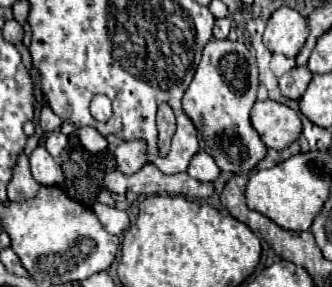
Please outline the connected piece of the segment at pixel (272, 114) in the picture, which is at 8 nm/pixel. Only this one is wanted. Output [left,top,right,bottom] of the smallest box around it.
[250,102,302,150]

